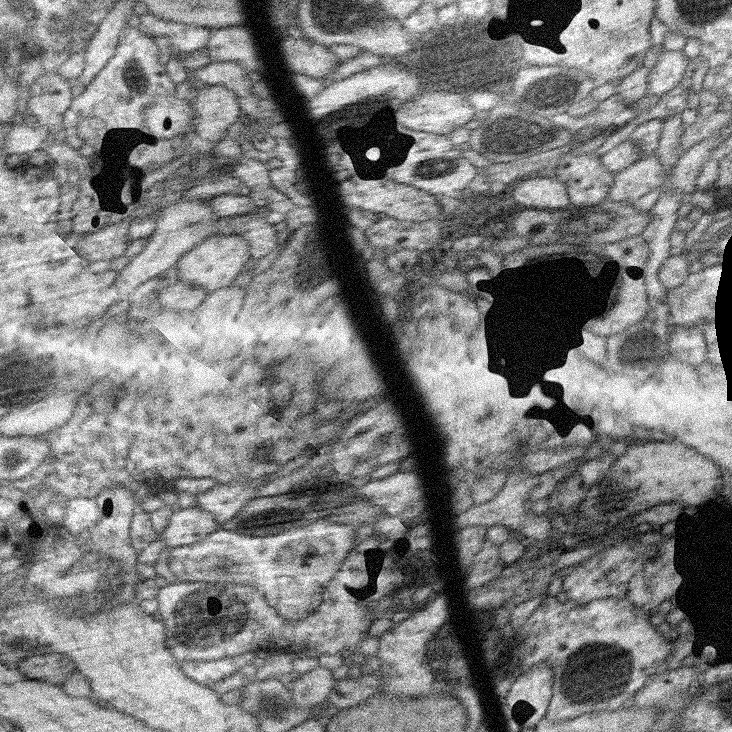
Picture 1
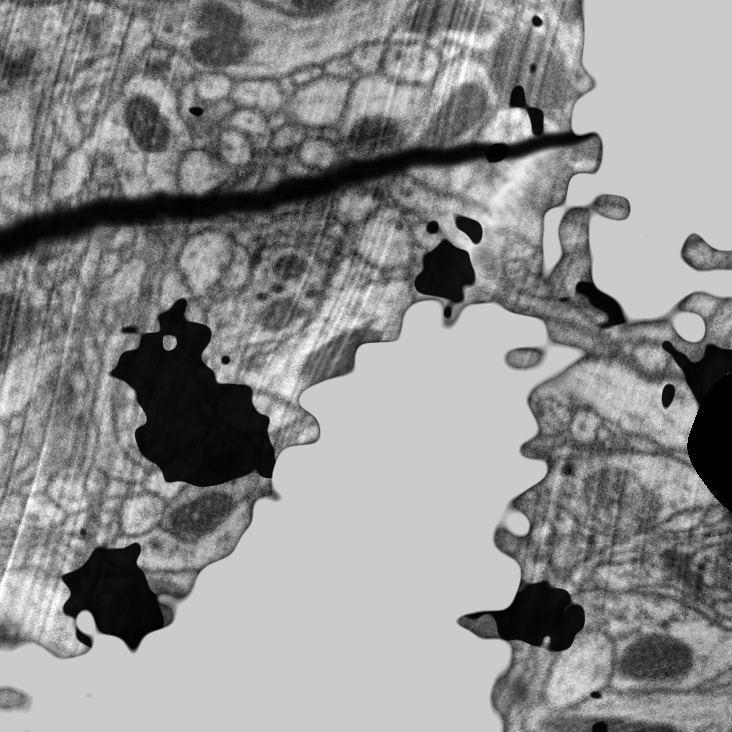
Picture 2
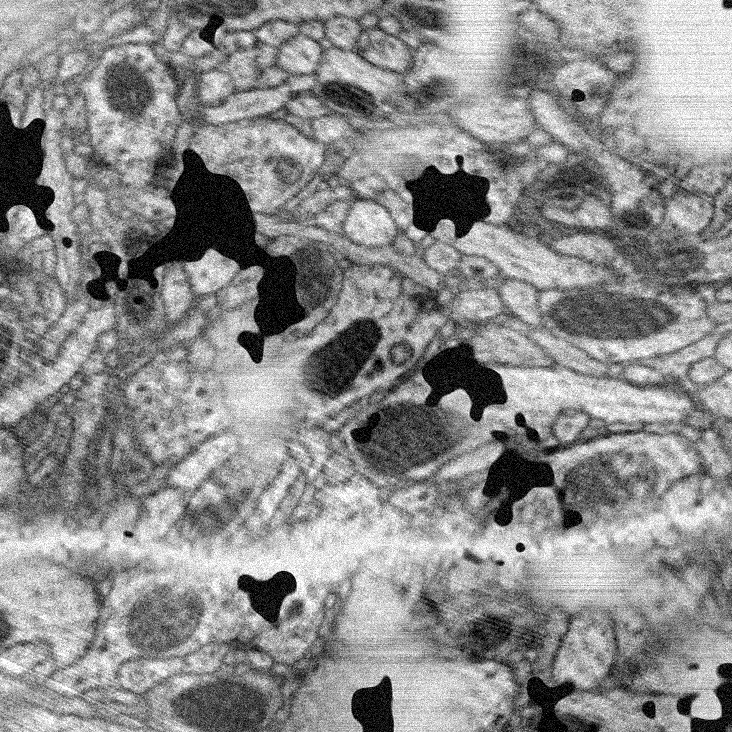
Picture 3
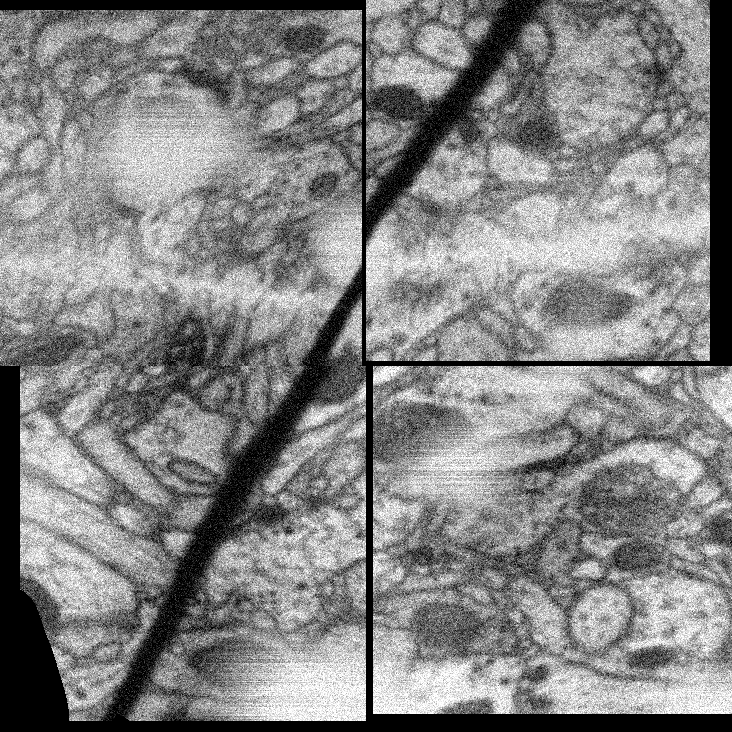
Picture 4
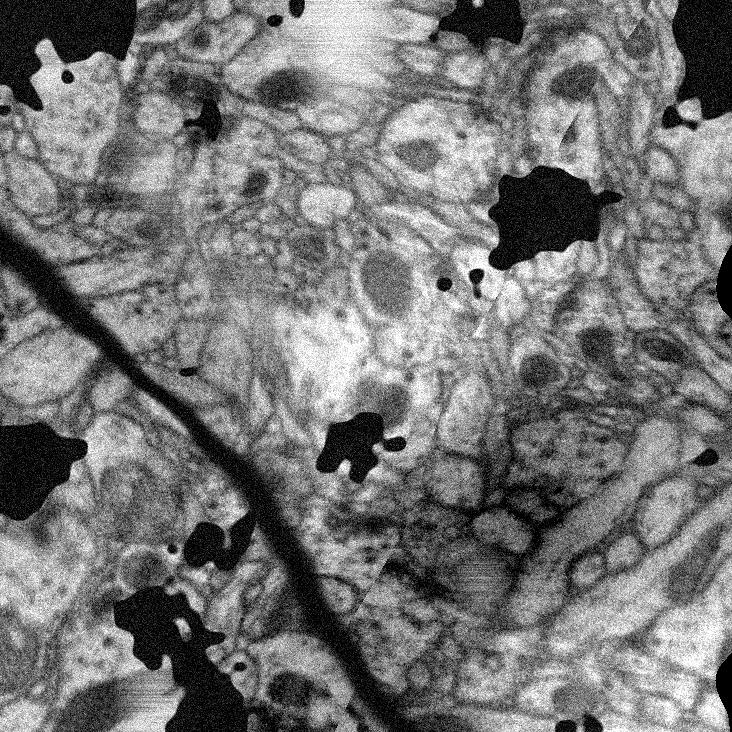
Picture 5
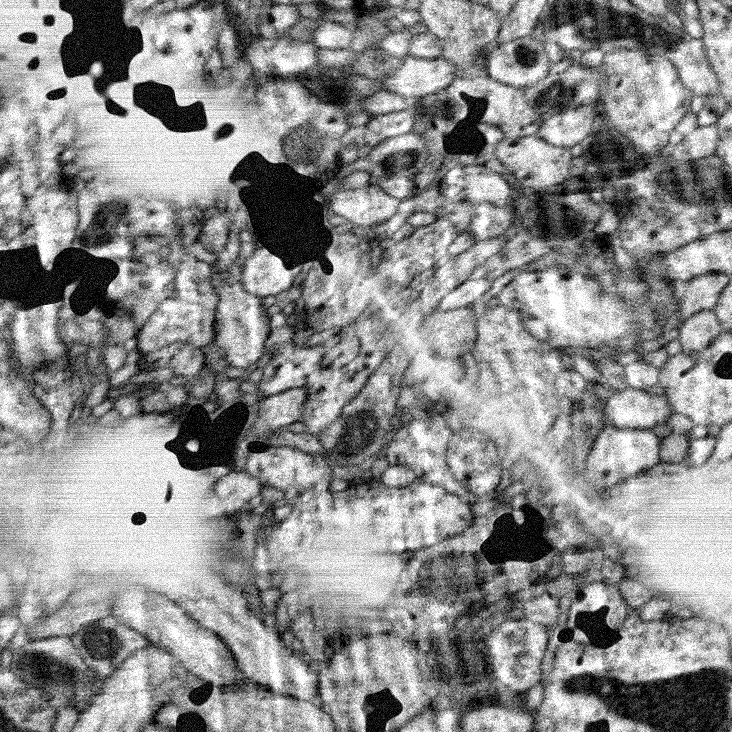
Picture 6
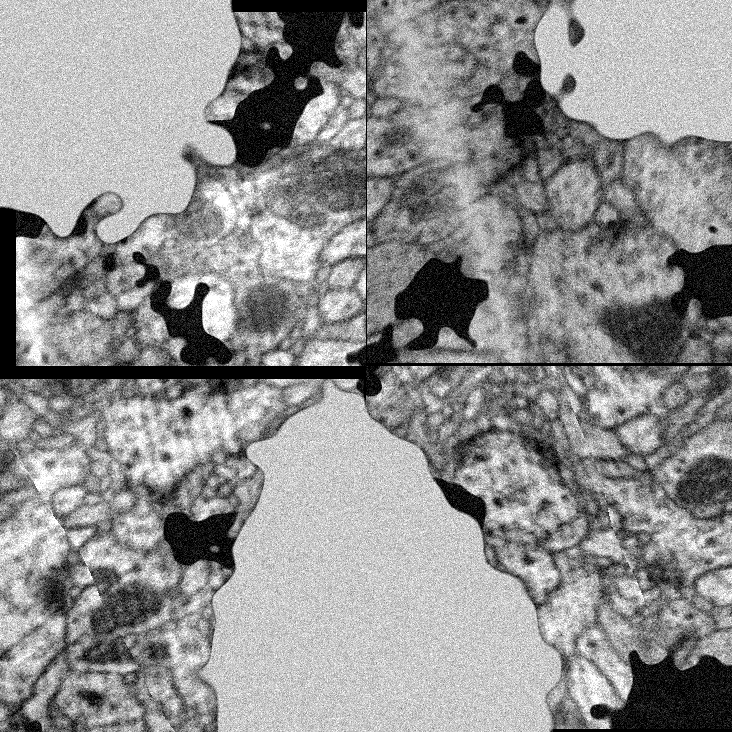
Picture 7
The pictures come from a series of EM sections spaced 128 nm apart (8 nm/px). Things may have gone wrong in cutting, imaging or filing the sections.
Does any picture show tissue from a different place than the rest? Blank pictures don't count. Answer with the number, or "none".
none

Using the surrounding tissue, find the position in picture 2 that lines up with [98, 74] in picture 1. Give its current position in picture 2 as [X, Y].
[106, 115]

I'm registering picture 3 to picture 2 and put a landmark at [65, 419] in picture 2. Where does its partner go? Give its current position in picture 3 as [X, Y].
[61, 430]

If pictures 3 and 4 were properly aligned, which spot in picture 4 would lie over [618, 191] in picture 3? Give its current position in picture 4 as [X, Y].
[566, 158]

